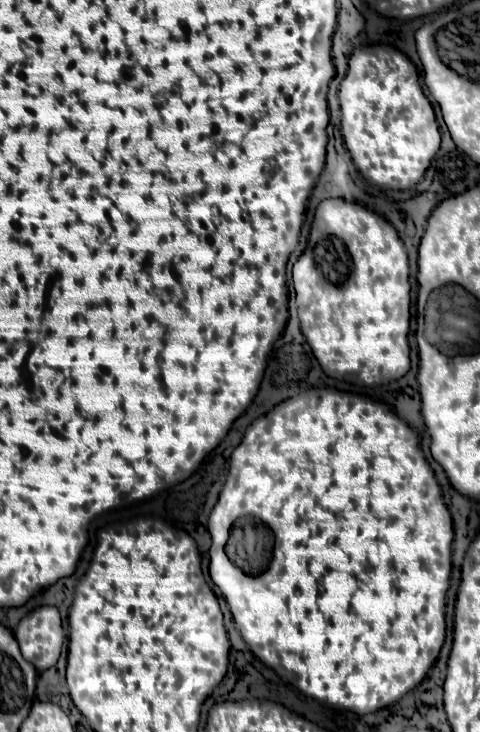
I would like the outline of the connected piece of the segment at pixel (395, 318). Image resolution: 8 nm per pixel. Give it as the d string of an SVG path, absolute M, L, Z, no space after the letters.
M324 199L314 215L314 223L312 223L312 231L308 237L308 247L302 253L302 257L296 261L294 265L294 289L296 289L296 303L298 303L298 313L300 313L300 325L302 325L302 333L308 341L308 345L312 347L312 353L316 355L320 367L324 369L324 373L328 377L334 379L342 379L348 373L354 373L360 377L362 383L374 385L374 383L390 383L396 381L400 377L404 377L410 369L410 349L408 349L408 329L410 329L410 283L408 283L408 257L406 257L406 249L396 233L396 229L378 213L364 209L358 203L348 203L344 199Z

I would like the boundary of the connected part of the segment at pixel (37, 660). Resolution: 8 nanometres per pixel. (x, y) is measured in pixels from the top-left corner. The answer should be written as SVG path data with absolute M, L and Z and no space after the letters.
M44 605L28 613L14 631L24 659L28 659L38 671L46 671L56 665L62 645L64 629L56 607Z

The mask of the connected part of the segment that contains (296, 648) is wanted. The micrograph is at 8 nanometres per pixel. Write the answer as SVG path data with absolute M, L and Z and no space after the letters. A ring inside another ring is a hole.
M328 387L328 399L286 399L284 403L276 405L264 417L252 421L246 429L242 443L234 449L230 459L230 471L226 483L222 487L220 499L210 515L208 531L212 535L210 547L210 577L214 585L224 595L226 603L230 605L236 629L240 631L242 639L246 641L250 651L257 659L270 669L276 668L276 673L288 685L295 686L304 695L324 701L332 707L342 707L358 715L374 713L396 703L408 691L412 691L428 673L432 663L436 661L442 643L444 643L444 605L446 605L446 591L450 587L450 571L452 571L452 517L448 507L444 505L440 485L420 449L418 433L404 423L394 411L382 407L370 399L342 393ZM252 515L262 519L276 537L274 543L274 557L262 575L244 575L225 553L232 524L238 517Z

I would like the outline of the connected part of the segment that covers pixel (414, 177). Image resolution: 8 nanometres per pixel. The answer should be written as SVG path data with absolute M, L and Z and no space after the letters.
M360 47L340 83L344 143L368 185L404 191L414 187L440 149L434 109L426 99L414 63L396 47Z

